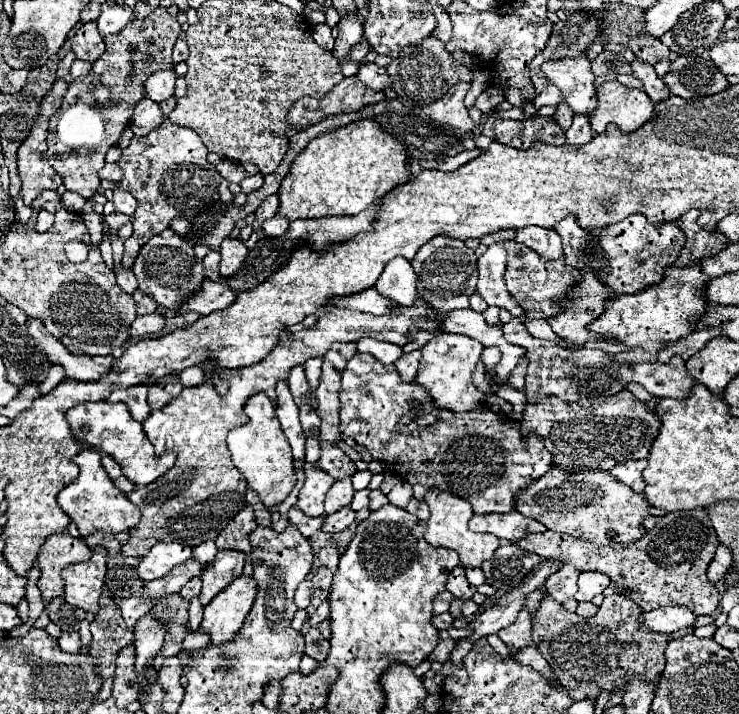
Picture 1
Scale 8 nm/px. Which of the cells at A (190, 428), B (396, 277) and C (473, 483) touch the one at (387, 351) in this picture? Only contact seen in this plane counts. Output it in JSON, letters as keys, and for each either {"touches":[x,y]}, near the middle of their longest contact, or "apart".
{"A":{"touches":[380,339]},"B":"apart","C":{"touches":[375,358]}}

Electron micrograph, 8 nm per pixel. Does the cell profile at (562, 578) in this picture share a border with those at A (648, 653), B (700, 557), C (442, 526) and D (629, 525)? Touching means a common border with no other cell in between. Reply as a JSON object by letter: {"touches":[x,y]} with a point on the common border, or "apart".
{"A":{"touches":[554,599]},"B":{"touches":[573,565]},"C":"apart","D":"apart"}

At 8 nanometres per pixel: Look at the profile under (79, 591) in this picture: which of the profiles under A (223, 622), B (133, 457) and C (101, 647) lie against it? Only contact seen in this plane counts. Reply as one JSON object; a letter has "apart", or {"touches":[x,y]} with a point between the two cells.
{"A":"apart","B":"apart","C":{"touches":[98,600]}}

